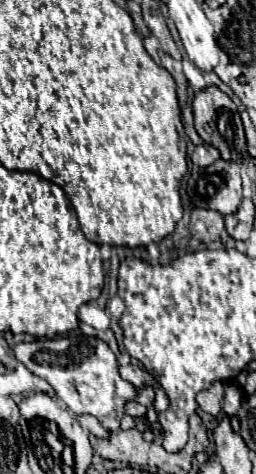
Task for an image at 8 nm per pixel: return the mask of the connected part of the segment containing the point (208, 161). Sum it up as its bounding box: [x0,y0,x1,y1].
[190,144,220,168]

